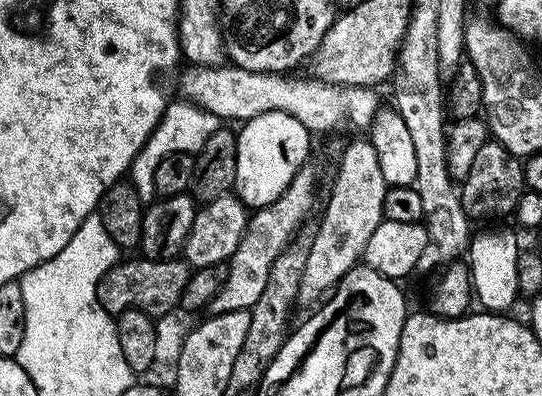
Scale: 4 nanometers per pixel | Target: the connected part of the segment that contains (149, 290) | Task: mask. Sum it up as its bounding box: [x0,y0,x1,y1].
[98,260,192,319]

